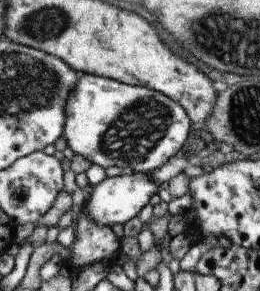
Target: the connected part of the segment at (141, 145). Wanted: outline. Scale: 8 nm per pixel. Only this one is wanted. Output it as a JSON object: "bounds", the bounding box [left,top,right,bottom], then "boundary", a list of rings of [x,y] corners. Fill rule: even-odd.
{"bounds":[62,74,191,174],"boundary":[[[92,74],[78,76],[65,103],[62,135],[75,154],[103,168],[130,167],[136,173],[149,174],[184,147],[191,119],[180,103],[148,87],[132,87]]]}

